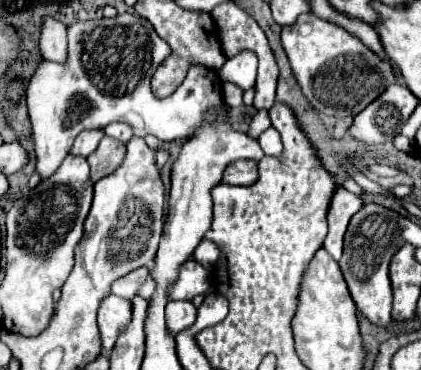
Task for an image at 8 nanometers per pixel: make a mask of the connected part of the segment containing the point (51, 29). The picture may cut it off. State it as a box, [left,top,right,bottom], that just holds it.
[40,16,66,60]

